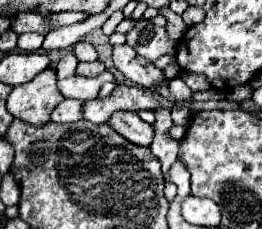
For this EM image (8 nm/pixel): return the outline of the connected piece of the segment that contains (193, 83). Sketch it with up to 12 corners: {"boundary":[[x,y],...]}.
{"boundary":[[184,72],[180,77],[192,92],[212,88],[204,75]]}

